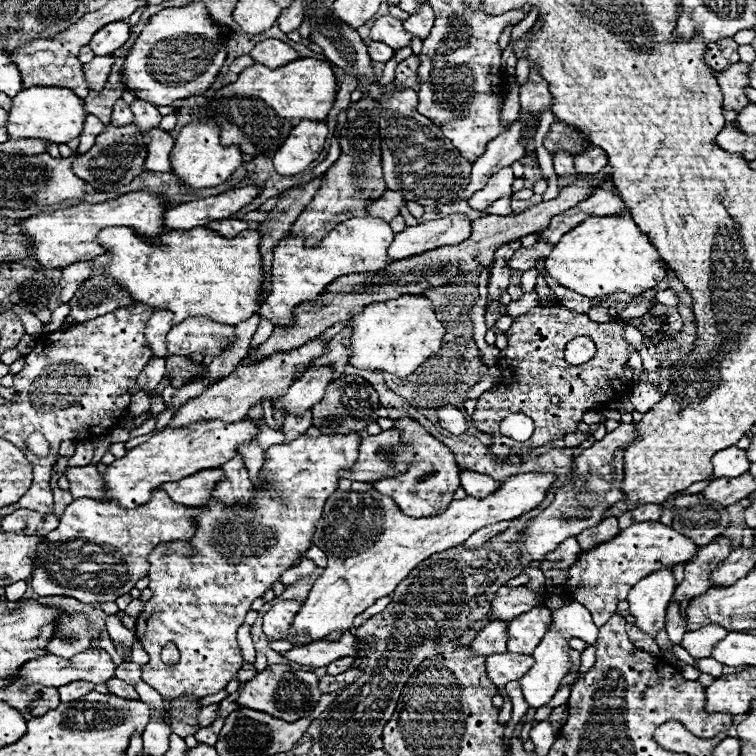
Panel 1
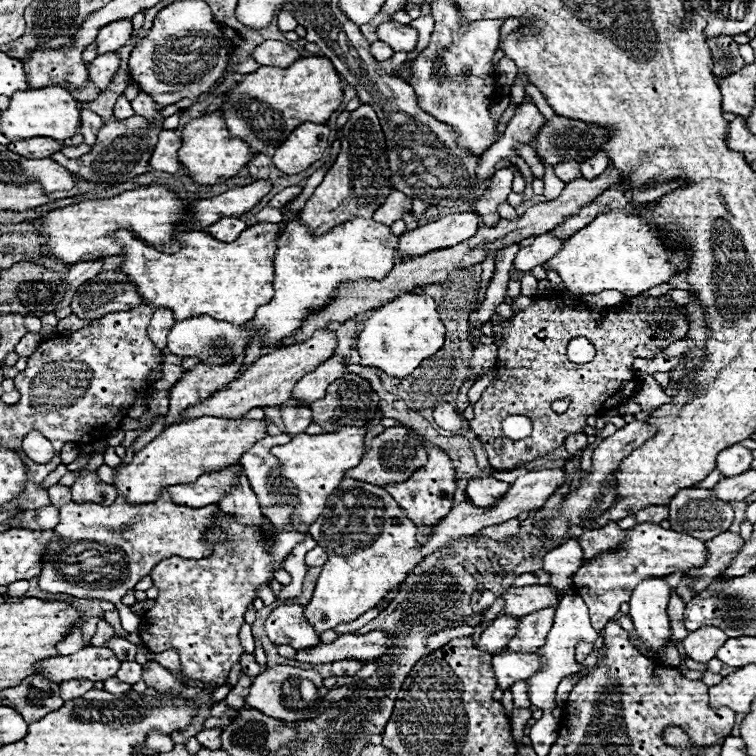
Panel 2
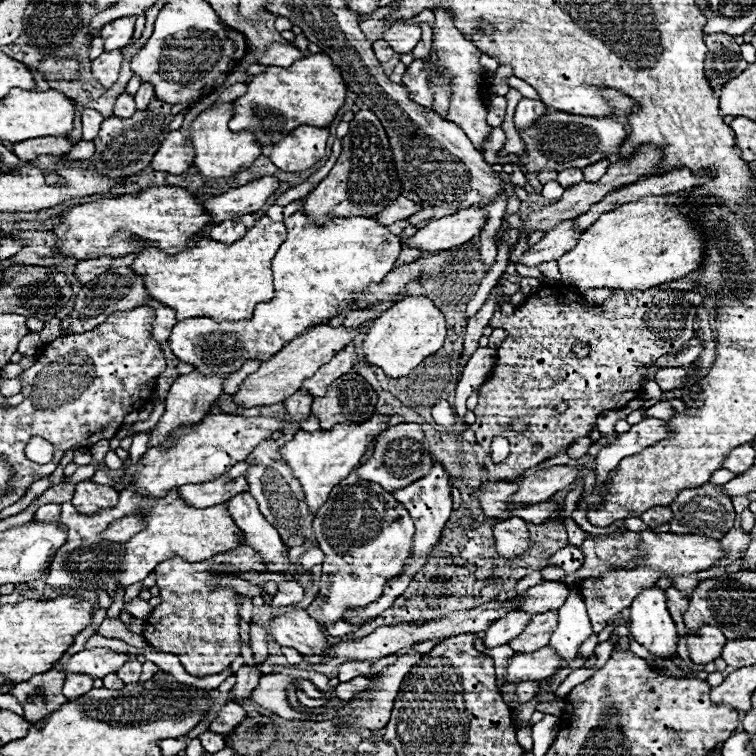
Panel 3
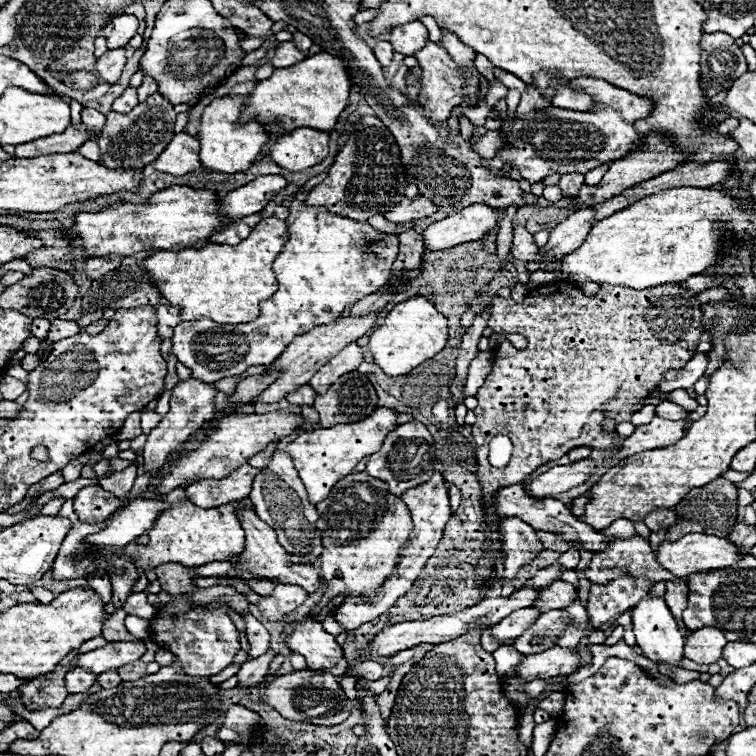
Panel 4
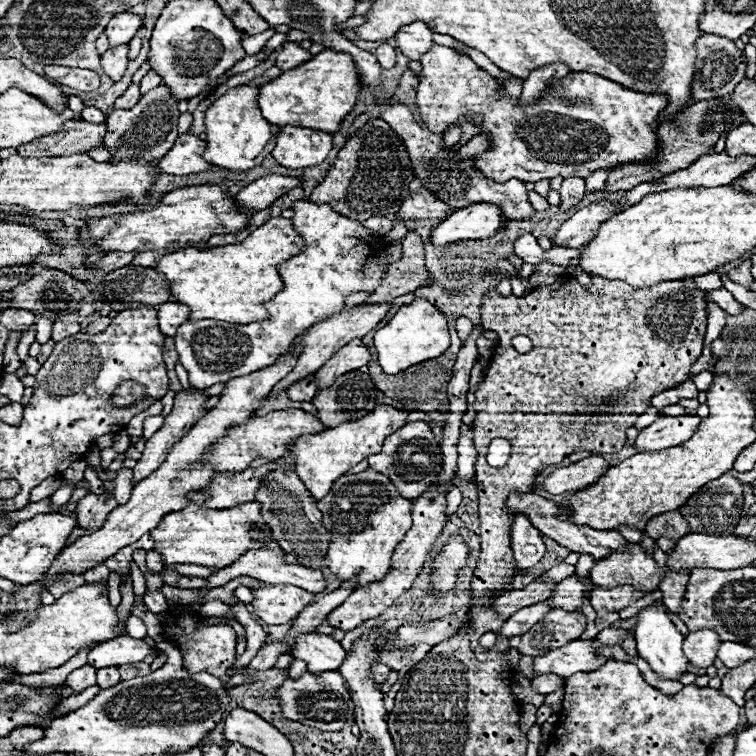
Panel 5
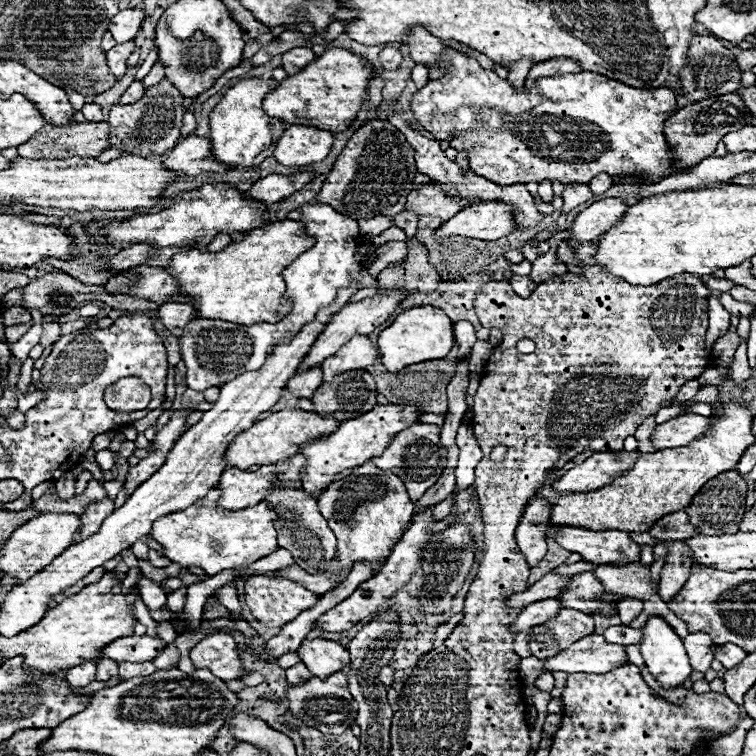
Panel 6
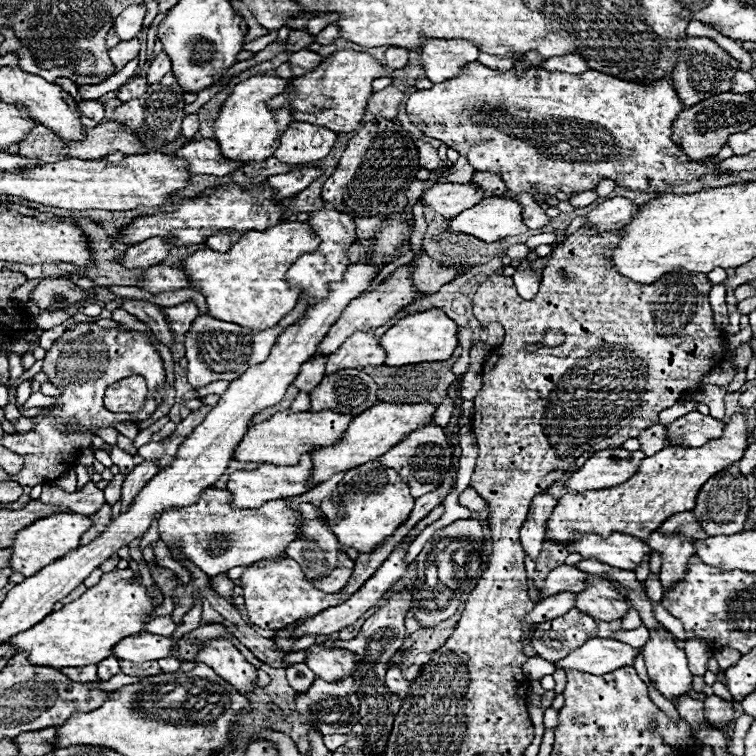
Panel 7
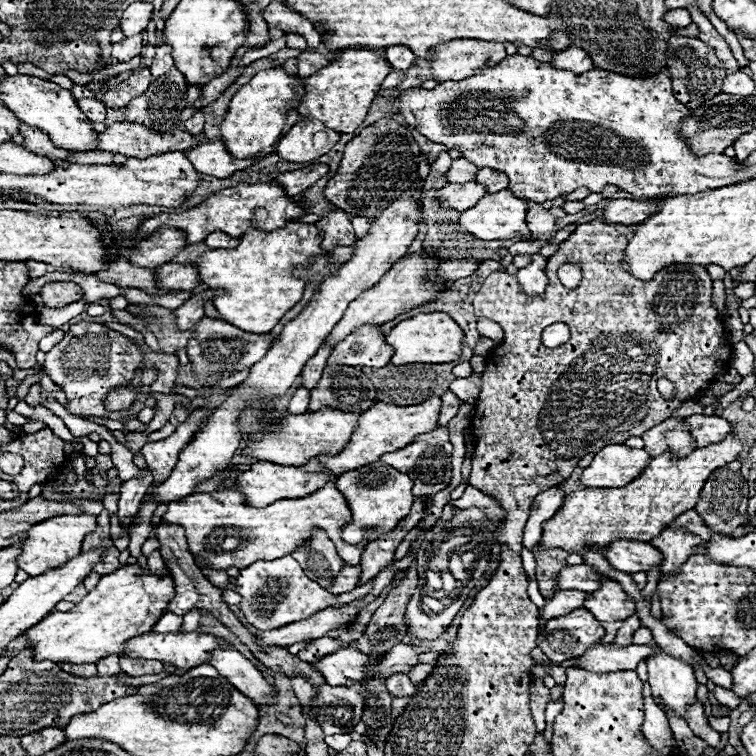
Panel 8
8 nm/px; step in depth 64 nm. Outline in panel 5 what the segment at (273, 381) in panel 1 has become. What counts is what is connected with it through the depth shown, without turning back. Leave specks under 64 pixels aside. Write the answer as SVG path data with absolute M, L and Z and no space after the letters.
M390 300L390 302L382 302L382 304L360 304L360 306L354 306L354 308L350 308L350 310L344 308L342 312L334 314L334 318L328 318L326 322L318 322L316 326L312 326L310 330L306 330L306 336L302 338L304 350L302 350L302 354L298 356L298 362L296 362L294 370L292 370L278 386L274 386L272 394L278 394L278 392L286 390L292 382L298 382L298 380L314 374L320 366L324 366L324 364L326 364L342 346L346 346L350 340L366 336L370 330L374 330L374 328L378 326L378 322L384 320L384 316L388 314L390 306L392 306L392 300Z

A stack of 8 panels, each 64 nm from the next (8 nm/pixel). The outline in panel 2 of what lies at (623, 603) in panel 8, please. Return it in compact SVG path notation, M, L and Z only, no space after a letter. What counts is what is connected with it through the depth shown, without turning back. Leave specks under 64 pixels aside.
M534 584L524 586L522 590L510 588L508 592L502 594L502 598L504 598L504 614L520 618L536 610L556 606L562 598L562 592L556 590L552 584Z

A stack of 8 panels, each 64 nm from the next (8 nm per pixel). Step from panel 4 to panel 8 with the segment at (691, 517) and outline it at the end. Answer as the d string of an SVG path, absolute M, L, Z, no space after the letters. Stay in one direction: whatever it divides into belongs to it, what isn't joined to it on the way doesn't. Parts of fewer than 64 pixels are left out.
M734 460L734 462L726 464L726 466L716 468L710 474L710 478L706 480L704 488L702 488L700 502L696 504L696 510L704 518L706 526L712 528L712 530L716 530L716 532L728 534L728 532L732 532L734 528L738 528L742 524L742 516L744 516L746 504L748 504L748 484L742 478L740 468L742 468L740 460Z

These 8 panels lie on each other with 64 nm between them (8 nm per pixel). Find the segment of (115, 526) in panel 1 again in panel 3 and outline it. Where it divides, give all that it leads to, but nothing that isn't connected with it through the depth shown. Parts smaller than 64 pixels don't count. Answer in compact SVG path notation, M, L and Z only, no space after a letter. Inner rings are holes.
M133 486L120 492L120 502L116 508L98 512L94 516L84 516L70 502L64 502L60 512L60 524L66 528L68 538L64 546L58 548L58 552L50 562L48 584L54 588L72 586L74 592L80 592L80 590L96 590L96 586L92 586L94 580L102 582L102 586L108 590L110 596L116 594L118 582L122 586L140 582L160 562L166 562L174 556L180 556L186 562L206 562L214 554L234 550L240 542L240 530L228 513L227 503L210 508L194 508L176 498L170 504L164 504L164 500L160 502L156 498L138 496ZM136 510L142 510L146 514L148 524L134 538L130 538L128 542L106 542L98 538L108 528L108 524Z

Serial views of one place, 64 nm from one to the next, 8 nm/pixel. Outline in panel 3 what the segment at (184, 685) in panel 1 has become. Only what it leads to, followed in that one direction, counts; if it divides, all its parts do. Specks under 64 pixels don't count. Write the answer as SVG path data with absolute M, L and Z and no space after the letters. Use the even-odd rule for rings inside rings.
M374 414L370 420L362 424L338 424L332 430L318 430L318 432L298 430L294 440L286 442L280 448L280 454L286 458L288 466L294 470L294 476L302 484L302 490L306 494L306 504L312 514L316 514L318 508L328 500L330 490L360 464L360 458L370 448L374 448L374 438L378 438L382 430L390 428L388 420L390 416L386 414ZM240 536L236 550L216 554L206 562L188 564L182 558L172 558L156 566L156 584L160 588L162 602L146 620L146 642L160 652L172 652L180 658L182 666L192 676L212 676L226 670L240 654L238 636L238 594L226 586L208 584L226 574L208 572L214 564L230 564L236 570L266 572L258 554L246 544L246 536Z

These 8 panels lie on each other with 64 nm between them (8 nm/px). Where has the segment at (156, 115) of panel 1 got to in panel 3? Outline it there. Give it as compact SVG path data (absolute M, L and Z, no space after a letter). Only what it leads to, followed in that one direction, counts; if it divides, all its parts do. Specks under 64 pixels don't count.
M144 82L142 86L140 86L140 90L136 92L136 106L140 108L140 110L146 110L146 106L148 106L148 102L154 98L154 88L148 84L148 82Z

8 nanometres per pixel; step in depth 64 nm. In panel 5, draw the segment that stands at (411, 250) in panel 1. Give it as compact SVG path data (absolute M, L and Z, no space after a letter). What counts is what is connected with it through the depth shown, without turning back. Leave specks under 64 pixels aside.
M488 202L470 204L456 210L432 228L432 244L446 246L456 240L486 240L506 230L506 216Z

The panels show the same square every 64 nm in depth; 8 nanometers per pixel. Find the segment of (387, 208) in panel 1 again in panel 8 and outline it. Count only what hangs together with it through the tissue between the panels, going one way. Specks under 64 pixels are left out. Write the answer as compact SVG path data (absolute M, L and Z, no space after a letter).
M470 180L466 184L446 184L442 190L438 190L438 198L444 200L446 206L462 212L474 206L482 196L486 196L486 186L478 184L476 180Z

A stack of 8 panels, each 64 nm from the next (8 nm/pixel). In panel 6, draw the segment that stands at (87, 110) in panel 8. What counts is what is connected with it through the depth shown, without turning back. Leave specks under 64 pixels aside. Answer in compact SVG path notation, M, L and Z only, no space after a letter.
M94 102L84 104L82 114L86 116L88 122L102 122L102 106L98 106L98 104L94 104Z

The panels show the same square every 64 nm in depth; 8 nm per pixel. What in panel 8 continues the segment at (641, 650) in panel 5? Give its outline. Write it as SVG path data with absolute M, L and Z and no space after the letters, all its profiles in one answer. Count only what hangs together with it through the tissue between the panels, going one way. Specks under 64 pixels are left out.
M658 652L648 658L648 682L652 686L652 696L664 710L672 710L676 716L684 718L690 704L696 704L698 682L692 674L694 670L678 658L666 652Z

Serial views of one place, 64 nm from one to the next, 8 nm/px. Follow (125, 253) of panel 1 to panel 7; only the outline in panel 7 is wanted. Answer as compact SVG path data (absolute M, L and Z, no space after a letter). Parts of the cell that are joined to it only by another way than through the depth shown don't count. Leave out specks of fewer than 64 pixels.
M284 222L264 232L244 232L240 242L228 252L198 250L182 262L190 286L206 296L208 314L212 318L232 322L250 330L266 330L276 326L298 302L298 290L286 282L286 270L310 250L318 248L318 236L304 222Z

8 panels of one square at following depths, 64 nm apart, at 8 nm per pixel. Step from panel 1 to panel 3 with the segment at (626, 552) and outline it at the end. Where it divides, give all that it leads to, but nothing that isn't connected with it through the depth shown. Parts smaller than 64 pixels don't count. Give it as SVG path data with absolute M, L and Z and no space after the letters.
M646 528L640 532L640 552L646 554L644 564L634 570L610 570L604 578L586 578L582 584L586 584L586 590L582 590L588 616L592 622L592 630L600 632L606 628L616 614L620 614L624 608L630 608L630 602L644 590L646 586L654 586L662 572L670 572L674 576L686 576L694 572L702 572L712 568L720 558L724 558L724 550L718 540L698 536L698 534L654 534L654 530Z

